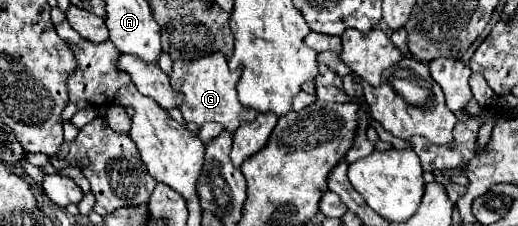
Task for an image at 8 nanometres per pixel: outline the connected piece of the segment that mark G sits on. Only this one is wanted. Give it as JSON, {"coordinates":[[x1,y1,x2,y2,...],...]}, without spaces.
{"coordinates":[[213,52,213,54,209,54,205,58,197,58,197,60,173,62,173,70,171,70,169,78,171,78,173,88,177,92,181,92,185,98,179,104,183,120,195,122,197,126,201,126,203,122,219,122,229,132,235,132,241,122,253,122,257,116,257,110,245,108,237,100,235,86,237,86,239,76,241,76,241,70,237,68,235,72,231,72,225,56,221,52]]}

